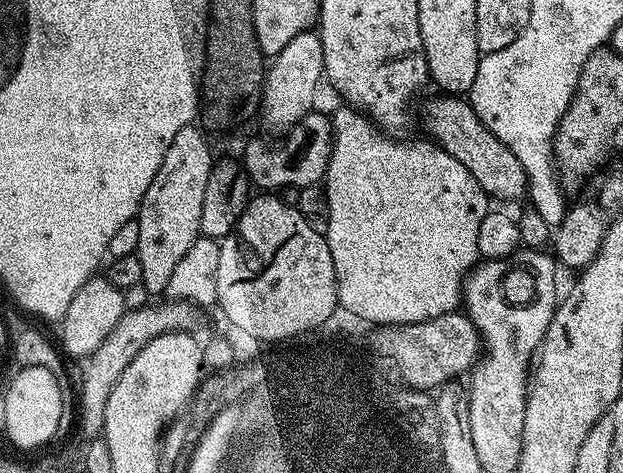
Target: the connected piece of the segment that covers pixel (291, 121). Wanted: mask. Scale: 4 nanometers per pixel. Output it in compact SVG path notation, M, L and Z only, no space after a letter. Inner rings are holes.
M313 30L297 34L272 59L266 69L265 82L261 92L260 119L271 128L286 131L297 124L306 114L314 109L319 82L324 79L325 63L320 35Z

